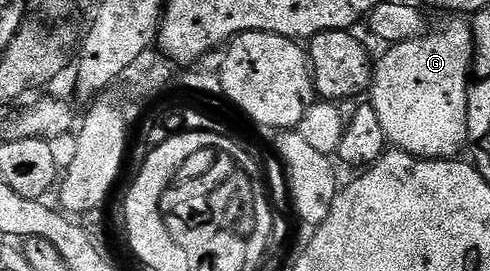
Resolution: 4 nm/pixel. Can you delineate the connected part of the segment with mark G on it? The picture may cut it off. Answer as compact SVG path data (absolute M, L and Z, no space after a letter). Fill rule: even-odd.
M467 20L449 21L452 22L437 33L428 31L385 48L372 71L370 104L378 111L389 146L422 159L459 158L468 139L468 87L474 38Z

